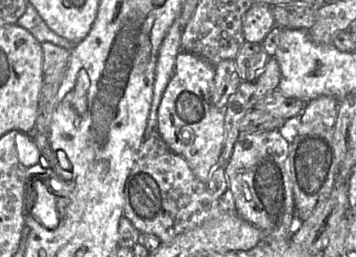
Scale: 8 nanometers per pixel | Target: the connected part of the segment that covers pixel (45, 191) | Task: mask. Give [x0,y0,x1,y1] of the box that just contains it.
[31,180,60,229]

